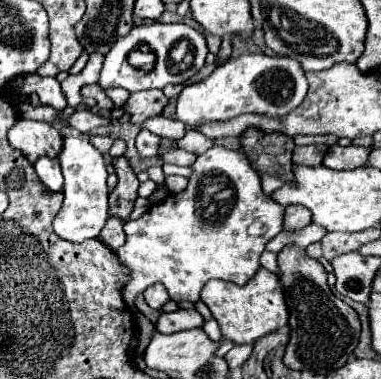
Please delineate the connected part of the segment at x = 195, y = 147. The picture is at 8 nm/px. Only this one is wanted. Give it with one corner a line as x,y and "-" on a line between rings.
187,129
185,137
179,139
179,141
163,139
163,149
173,147
173,145
177,145
177,147
181,147
181,149
185,149
185,151
191,151
191,153
195,153
195,155
201,155
203,151
211,149
215,143
213,143
213,139
207,139
207,137
205,137
203,133
199,133
197,129

